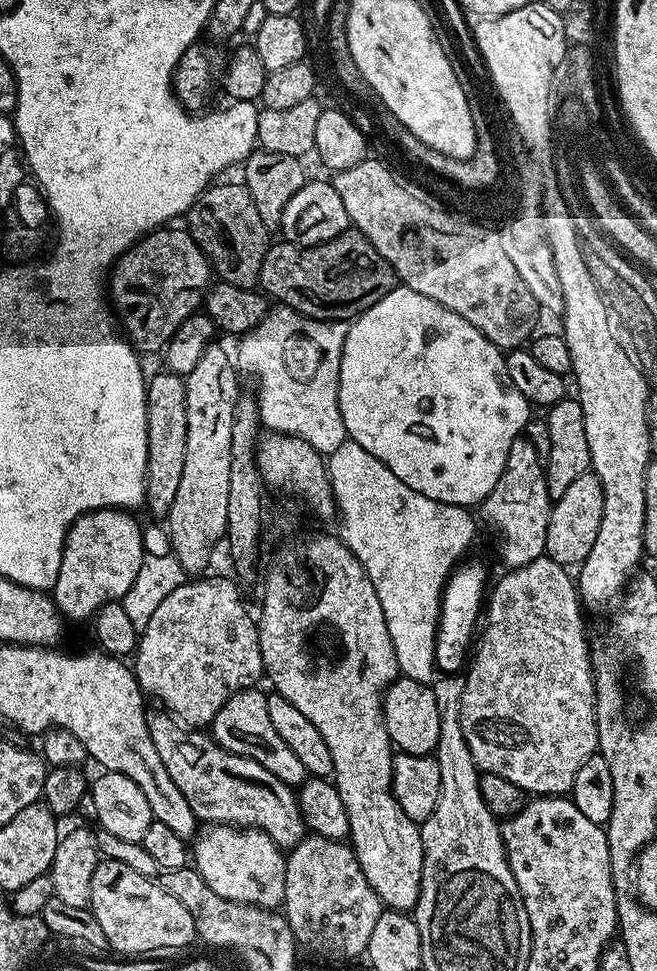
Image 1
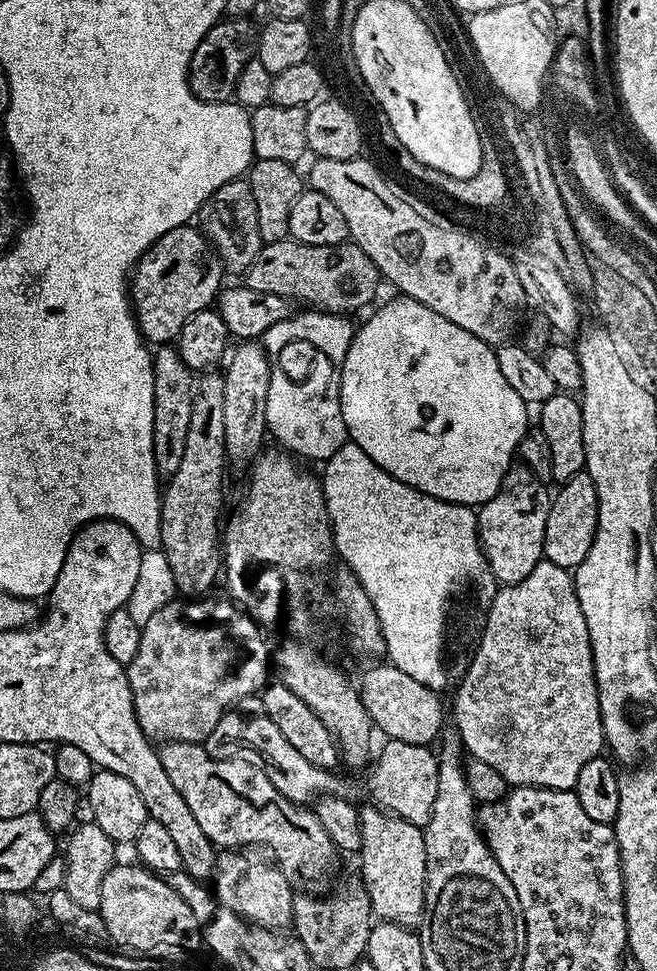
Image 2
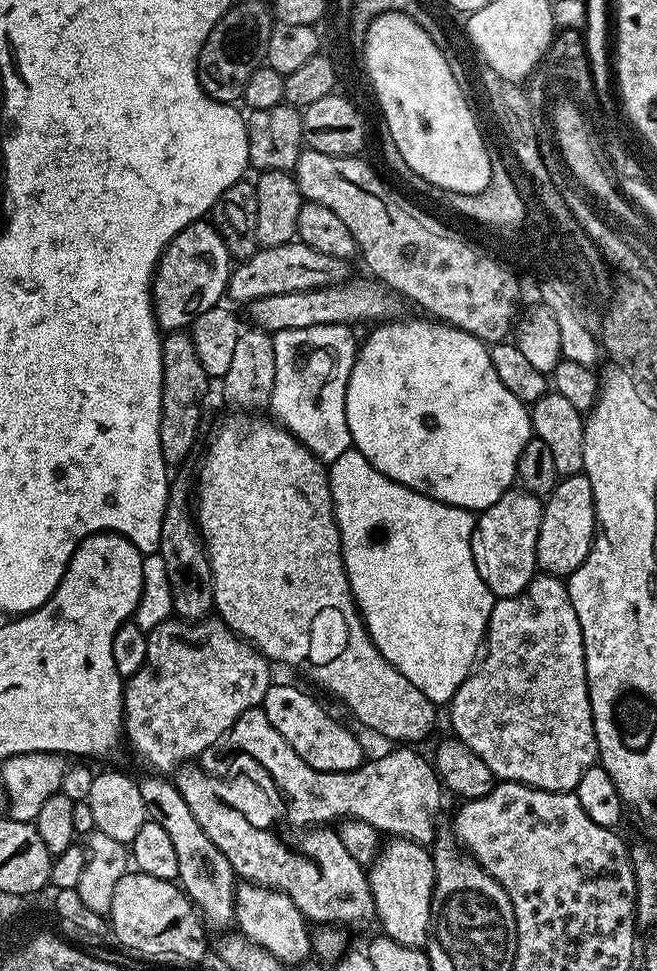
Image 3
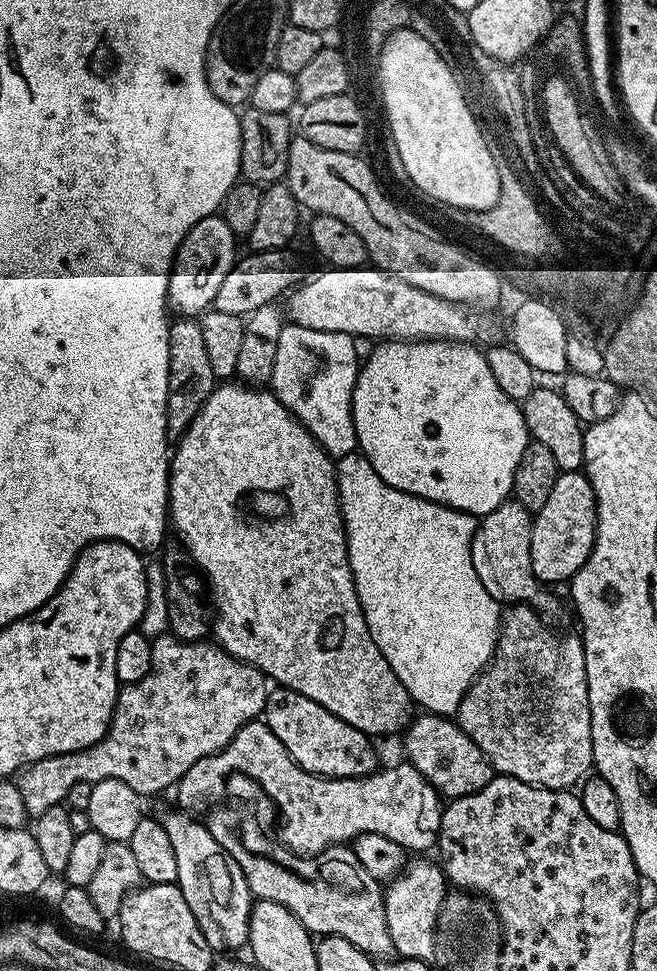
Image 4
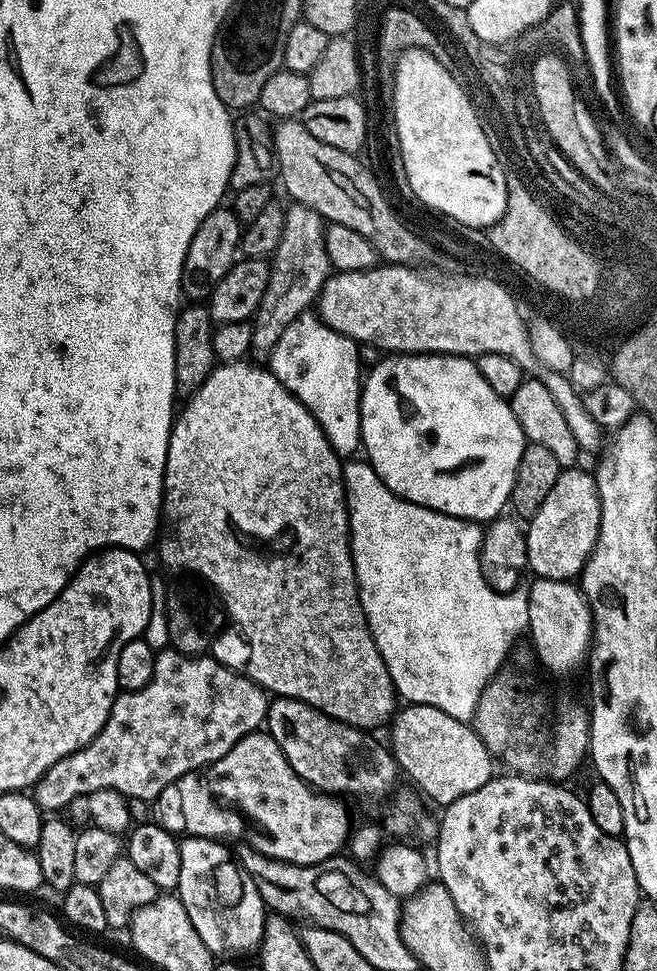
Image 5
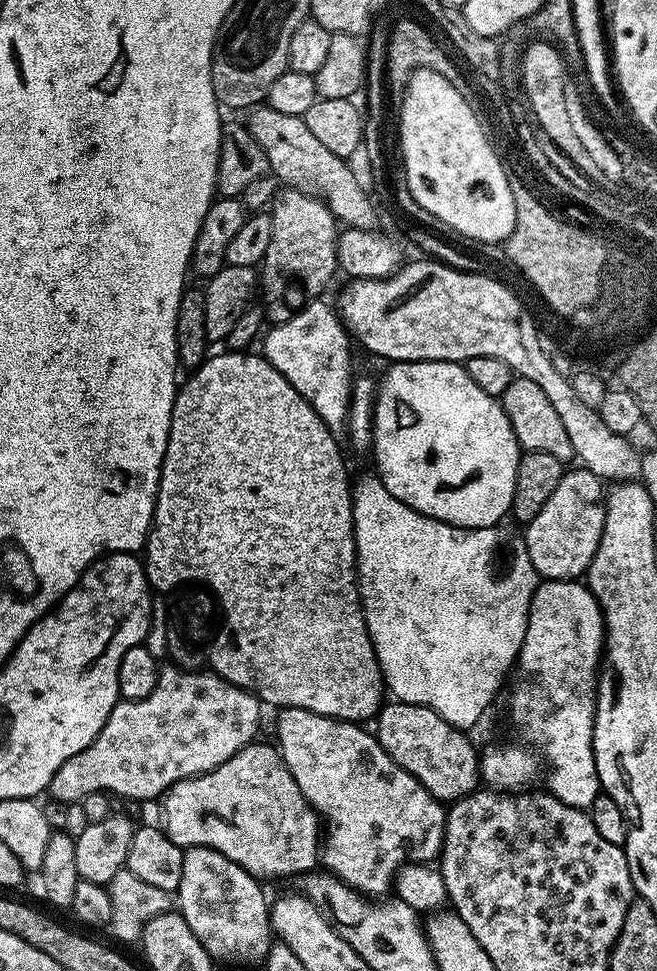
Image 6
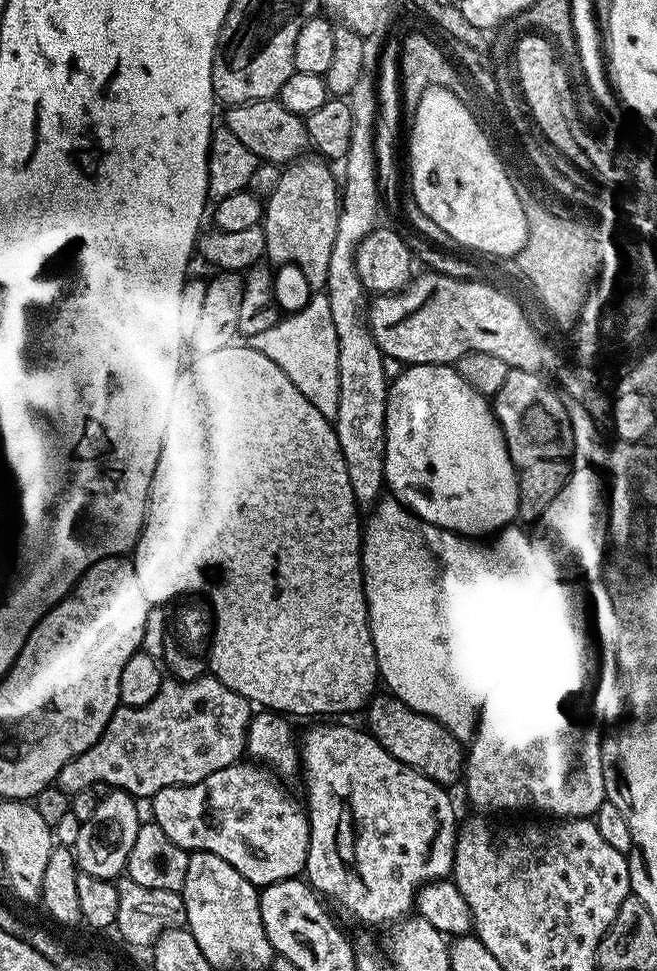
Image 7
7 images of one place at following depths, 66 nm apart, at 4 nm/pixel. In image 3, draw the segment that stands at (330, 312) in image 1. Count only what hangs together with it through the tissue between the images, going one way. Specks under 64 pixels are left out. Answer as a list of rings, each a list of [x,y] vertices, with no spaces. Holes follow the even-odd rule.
[[[299,242],[260,248],[248,260],[239,261],[233,267],[228,278],[227,299],[237,300],[241,306],[247,306],[253,300],[266,298],[270,294],[287,292],[305,292],[311,288],[331,288],[333,284],[342,284],[349,279],[349,261],[334,258],[330,254],[318,254],[310,246]]]

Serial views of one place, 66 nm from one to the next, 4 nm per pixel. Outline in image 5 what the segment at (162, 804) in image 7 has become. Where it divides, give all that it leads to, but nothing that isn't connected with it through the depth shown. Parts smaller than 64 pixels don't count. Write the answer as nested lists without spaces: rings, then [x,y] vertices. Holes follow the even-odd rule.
[[[257,730],[246,734],[225,756],[218,758],[198,772],[186,774],[174,785],[176,808],[180,811],[180,820],[184,823],[184,832],[190,836],[201,836],[207,840],[233,842],[245,840],[251,851],[267,856],[269,860],[281,860],[287,864],[320,866],[331,861],[336,852],[350,838],[348,828],[348,808],[343,799],[335,795],[318,792],[308,785],[286,762],[282,746],[274,742],[267,731]]]

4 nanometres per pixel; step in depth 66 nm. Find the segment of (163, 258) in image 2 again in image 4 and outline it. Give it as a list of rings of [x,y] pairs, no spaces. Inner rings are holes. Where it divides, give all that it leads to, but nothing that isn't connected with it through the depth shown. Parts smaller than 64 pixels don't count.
[[[220,214],[202,218],[202,222],[198,222],[184,235],[180,248],[176,252],[176,260],[172,263],[172,273],[168,283],[168,307],[173,313],[184,318],[196,318],[215,305],[218,286],[222,286],[226,274],[230,274],[232,265],[238,259],[236,244],[238,244],[237,236],[232,233],[230,226],[226,226],[224,217]]]

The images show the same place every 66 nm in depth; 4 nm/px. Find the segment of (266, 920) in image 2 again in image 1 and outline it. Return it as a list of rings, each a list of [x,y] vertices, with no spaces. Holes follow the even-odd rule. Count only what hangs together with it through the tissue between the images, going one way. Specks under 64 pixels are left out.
[[[208,824],[194,837],[194,867],[222,898],[239,904],[276,910],[283,905],[286,890],[285,853],[280,845],[259,828],[241,828],[231,824]]]

